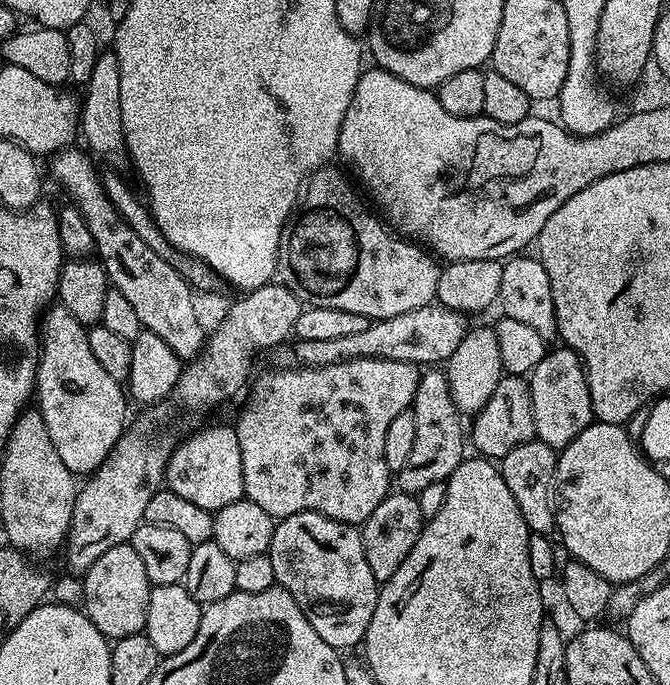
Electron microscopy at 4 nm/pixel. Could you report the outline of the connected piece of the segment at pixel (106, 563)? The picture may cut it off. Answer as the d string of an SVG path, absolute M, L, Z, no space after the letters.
M131 543L110 546L110 550L106 550L106 554L102 554L102 558L98 558L98 562L94 562L94 566L90 566L90 570L83 573L82 581L84 586L83 611L90 618L90 622L98 626L103 636L115 642L127 636L138 636L143 633L146 610L150 606L150 594L154 586L148 580L146 566L142 566L142 558L138 558L138 550L134 550Z

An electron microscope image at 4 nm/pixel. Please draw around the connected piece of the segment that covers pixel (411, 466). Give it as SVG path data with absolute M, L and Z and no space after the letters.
M428 370L421 375L418 390L412 399L410 411L414 414L414 446L410 459L398 473L399 491L419 494L433 482L445 482L466 458L466 428L460 425L462 413L454 406L447 375L443 371Z

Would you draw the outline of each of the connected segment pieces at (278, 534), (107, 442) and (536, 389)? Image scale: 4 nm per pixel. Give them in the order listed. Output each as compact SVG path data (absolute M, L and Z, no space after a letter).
M317 512L290 514L277 523L267 553L274 566L277 585L285 588L290 598L298 602L302 614L306 614L306 622L314 626L314 631L331 648L345 650L344 648L352 648L355 644L357 647L363 641L374 614L378 582L374 574L370 574L370 562L366 562L364 553L364 537L357 525L338 522Z
M59 306L49 307L40 321L40 335L42 347L36 367L35 403L40 403L37 404L38 411L46 422L46 430L50 430L50 442L54 442L54 450L58 450L62 462L66 462L66 470L73 474L92 474L116 449L126 431L129 401L125 389L121 381L110 378L110 374L106 374L106 370L102 370L102 365L95 360L94 354L90 354L88 328L80 324L70 310Z
M567 346L545 351L542 362L530 374L528 389L534 406L536 439L557 450L566 447L588 424L593 423L592 403L588 379L584 373L584 361L580 355Z

